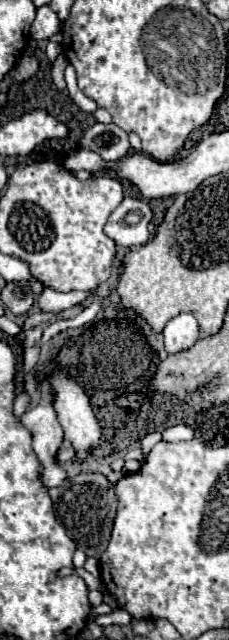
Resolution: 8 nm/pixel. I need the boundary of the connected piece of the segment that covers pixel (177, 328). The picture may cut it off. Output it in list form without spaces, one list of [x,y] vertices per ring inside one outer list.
[[[180,314],[172,318],[164,328],[164,346],[168,354],[192,348],[198,338],[200,338],[200,328],[192,314]]]

